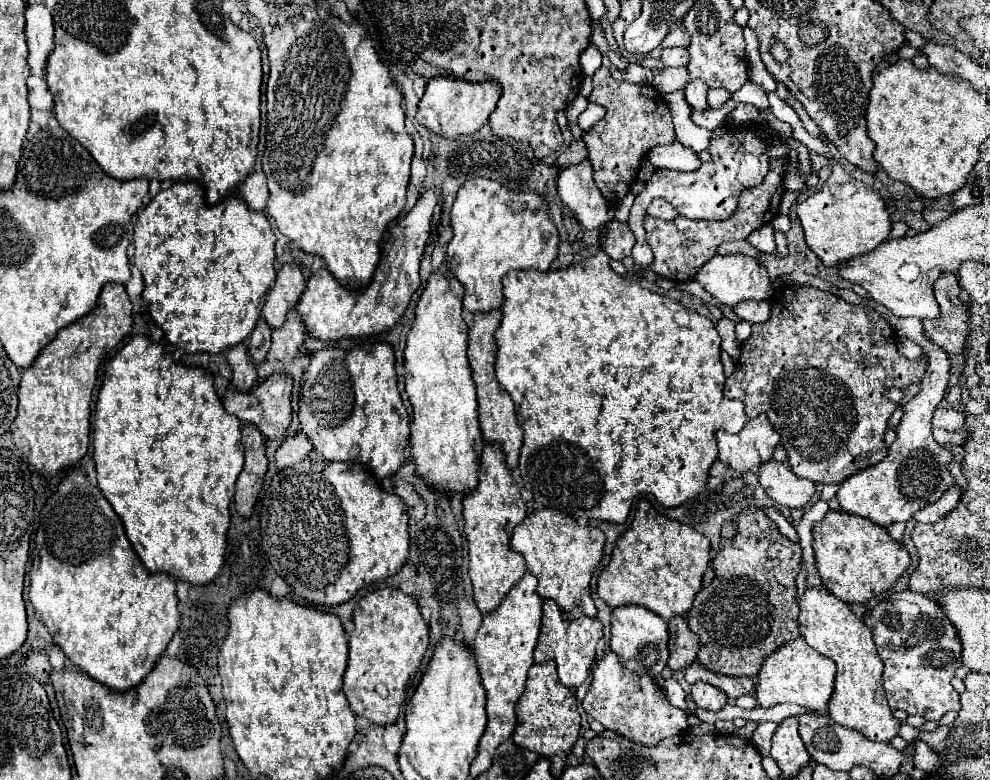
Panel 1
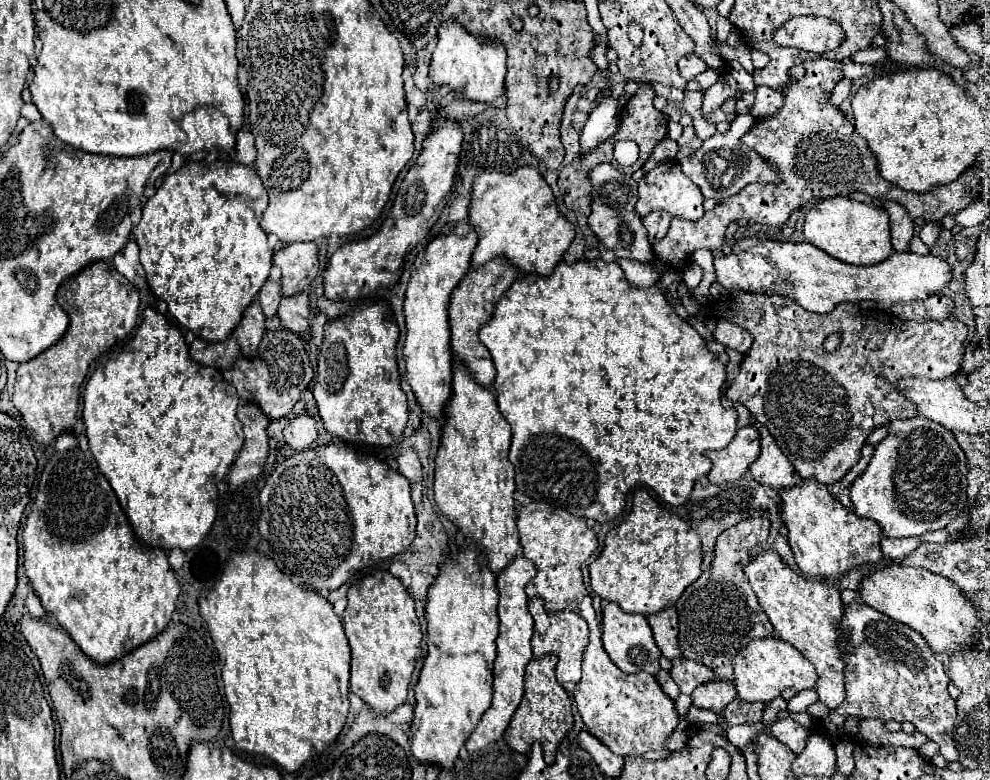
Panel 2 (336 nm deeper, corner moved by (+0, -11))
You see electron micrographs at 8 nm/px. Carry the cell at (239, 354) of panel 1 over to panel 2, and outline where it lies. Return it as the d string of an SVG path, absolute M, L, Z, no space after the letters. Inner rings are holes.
M254 300L246 310L244 310L244 318L240 320L240 324L234 328L234 336L240 342L242 354L252 358L256 354L256 348L266 332L266 316L262 314L260 304Z

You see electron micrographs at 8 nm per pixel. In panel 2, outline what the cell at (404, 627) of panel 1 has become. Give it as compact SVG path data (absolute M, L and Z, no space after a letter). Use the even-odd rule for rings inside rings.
M382 570L378 574L370 574L348 588L348 606L344 610L342 624L344 624L344 630L350 642L350 654L352 654L350 690L358 694L378 714L390 714L396 706L406 702L412 670L414 670L416 658L422 654L422 646L420 646L422 632L414 612L412 596L406 592L402 582L394 578L390 572Z

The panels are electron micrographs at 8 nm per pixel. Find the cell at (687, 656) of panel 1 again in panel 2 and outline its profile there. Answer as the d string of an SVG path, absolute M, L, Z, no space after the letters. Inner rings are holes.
M668 606L662 612L650 614L648 616L650 628L654 632L654 640L656 646L660 648L662 656L666 656L668 660L680 658L680 648L678 648L678 640L676 640L676 632L678 632L678 620L676 620L676 608Z

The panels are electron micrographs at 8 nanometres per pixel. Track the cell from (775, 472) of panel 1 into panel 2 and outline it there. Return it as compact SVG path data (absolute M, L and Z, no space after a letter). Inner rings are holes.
M750 416L750 420L752 420L752 426L756 426L756 430L760 432L760 446L762 446L758 460L750 464L750 472L752 472L754 480L760 484L768 484L774 490L794 486L796 482L794 482L792 462L776 446L770 432L762 424L758 424L754 416Z

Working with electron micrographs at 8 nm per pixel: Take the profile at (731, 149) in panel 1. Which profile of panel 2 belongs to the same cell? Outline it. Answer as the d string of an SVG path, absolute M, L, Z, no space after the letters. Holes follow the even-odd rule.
M664 160L664 162L658 162L654 166L654 170L650 170L648 174L644 174L640 178L636 210L640 212L640 216L646 216L648 212L654 212L654 210L664 210L664 212L670 212L672 216L680 216L684 220L698 220L704 214L702 200L704 198L700 196L700 190L680 170L680 164L676 160Z

